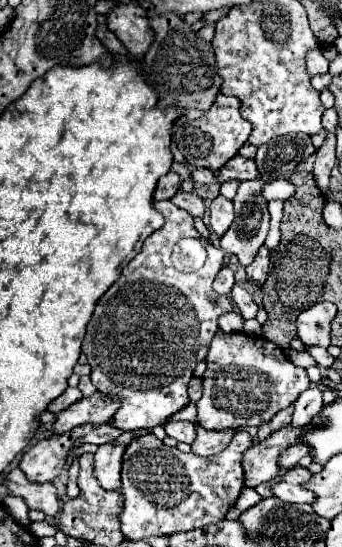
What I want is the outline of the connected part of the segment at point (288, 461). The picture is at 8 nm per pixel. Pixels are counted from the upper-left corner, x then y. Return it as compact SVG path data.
M298 441L298 443L294 443L292 447L288 447L288 449L280 455L280 467L284 467L284 469L296 467L298 461L300 461L304 455L308 455L308 453L310 453L308 447Z

